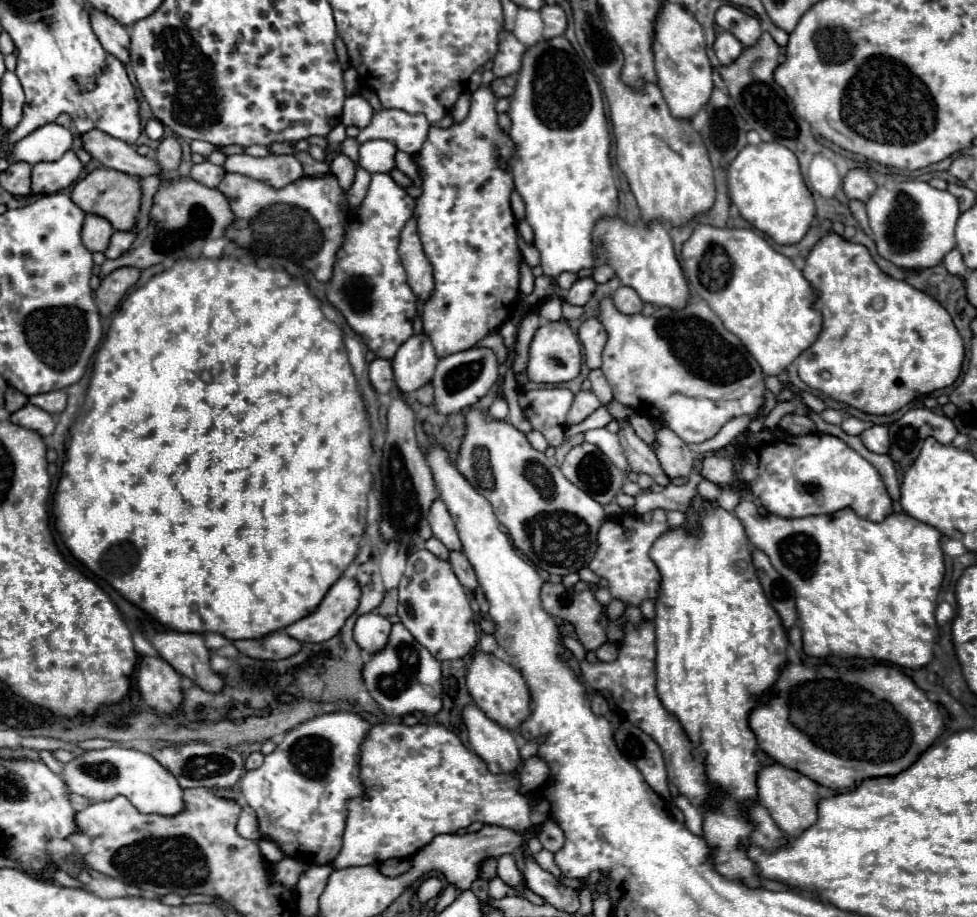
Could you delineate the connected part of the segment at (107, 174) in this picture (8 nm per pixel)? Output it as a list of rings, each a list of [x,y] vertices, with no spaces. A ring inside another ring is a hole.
[[[96,169],[96,171],[88,173],[84,179],[80,179],[72,189],[72,201],[84,213],[94,213],[94,215],[108,219],[112,223],[112,227],[118,231],[128,231],[134,227],[136,213],[140,209],[140,195],[142,195],[142,191],[140,191],[140,185],[136,179],[132,179],[126,173],[112,171],[112,169],[110,171]]]

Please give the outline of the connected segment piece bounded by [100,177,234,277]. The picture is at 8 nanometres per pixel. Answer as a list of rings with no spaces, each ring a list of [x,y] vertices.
[[[166,179],[162,181],[162,187],[154,195],[154,203],[150,209],[148,227],[138,233],[132,247],[120,255],[118,259],[110,261],[106,259],[100,271],[100,277],[106,277],[114,269],[120,267],[138,267],[148,269],[152,265],[162,263],[164,259],[194,259],[200,257],[204,239],[218,239],[224,235],[226,227],[234,221],[232,211],[228,207],[226,197],[218,189],[208,189],[194,179]]]

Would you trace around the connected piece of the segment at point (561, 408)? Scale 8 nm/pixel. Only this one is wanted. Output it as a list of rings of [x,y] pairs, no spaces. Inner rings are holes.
[[[540,386],[534,391],[520,391],[518,401],[532,427],[536,431],[544,431],[554,425],[564,427],[566,413],[574,401],[574,395],[561,386]]]

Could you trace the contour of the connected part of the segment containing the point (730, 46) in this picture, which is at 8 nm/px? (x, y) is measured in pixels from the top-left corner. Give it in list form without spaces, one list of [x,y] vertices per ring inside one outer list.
[[[722,31],[722,33],[716,37],[712,49],[714,49],[720,65],[730,65],[730,61],[734,61],[734,59],[742,53],[742,43],[740,43],[732,33]]]

